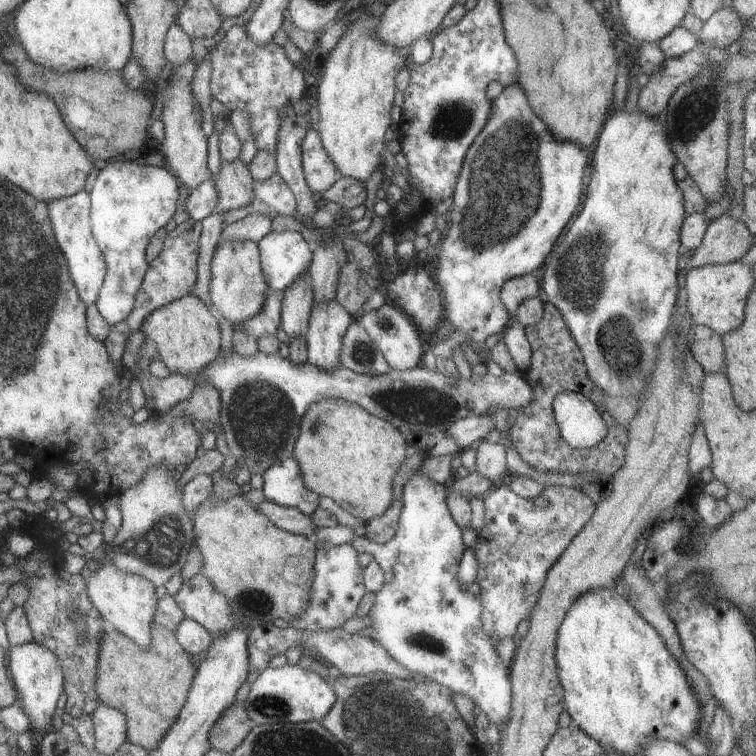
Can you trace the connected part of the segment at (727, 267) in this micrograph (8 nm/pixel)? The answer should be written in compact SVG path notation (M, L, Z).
M741 261L723 265L692 267L686 275L688 310L694 325L709 326L719 335L740 328L745 319L748 295L754 289L752 265Z

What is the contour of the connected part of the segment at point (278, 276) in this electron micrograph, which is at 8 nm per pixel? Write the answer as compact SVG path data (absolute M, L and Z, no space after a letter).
M270 231L264 238L258 242L260 251L260 266L262 274L268 282L269 291L284 291L292 282L298 281L306 274L306 270L310 268L312 262L312 245L309 245L305 240L305 233L290 232L290 231Z

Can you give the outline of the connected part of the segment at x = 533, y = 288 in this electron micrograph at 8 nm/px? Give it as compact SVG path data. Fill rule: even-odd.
M528 272L528 274L522 274L522 276L504 282L504 286L500 290L500 298L502 304L506 306L506 310L513 316L524 300L539 296L540 288L539 274Z

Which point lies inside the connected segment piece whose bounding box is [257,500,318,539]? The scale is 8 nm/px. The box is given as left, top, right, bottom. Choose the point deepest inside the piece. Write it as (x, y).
(290, 519)

